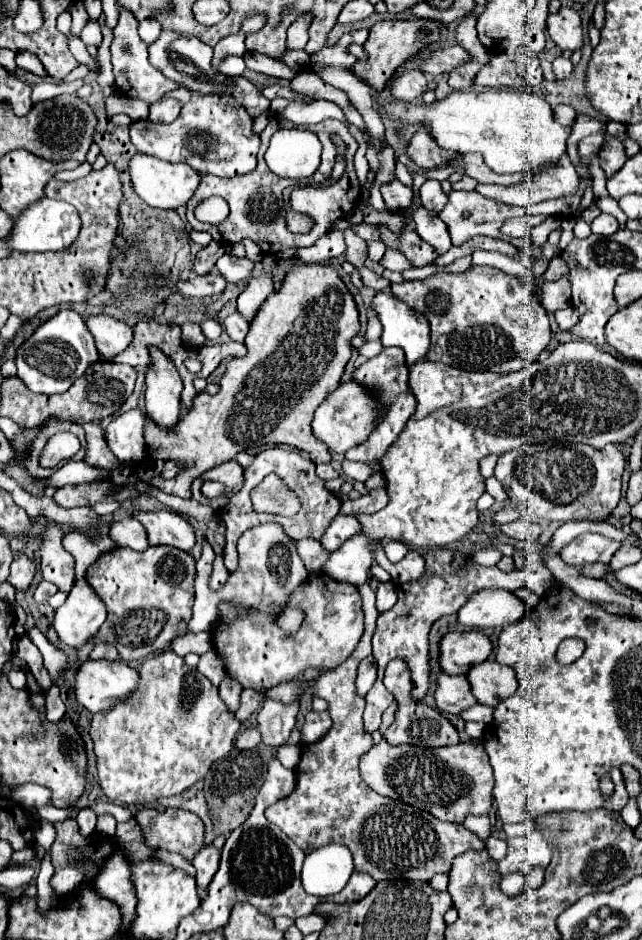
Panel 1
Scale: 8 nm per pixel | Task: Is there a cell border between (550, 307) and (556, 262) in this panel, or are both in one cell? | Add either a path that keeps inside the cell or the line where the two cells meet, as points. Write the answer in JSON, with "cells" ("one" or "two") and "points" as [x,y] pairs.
{"cells":"two","points":[[542,278],[549,281],[557,280],[562,278],[562,276],[566,276],[571,270]]}

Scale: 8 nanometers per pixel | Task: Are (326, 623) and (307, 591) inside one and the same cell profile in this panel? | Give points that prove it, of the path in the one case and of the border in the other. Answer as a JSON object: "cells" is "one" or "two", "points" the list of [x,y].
{"cells":"one","points":[[323,623]]}

